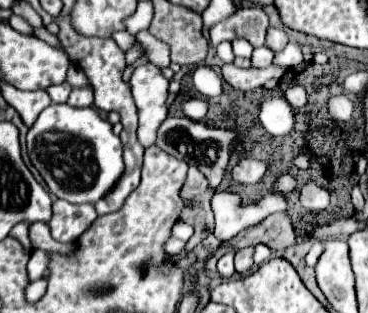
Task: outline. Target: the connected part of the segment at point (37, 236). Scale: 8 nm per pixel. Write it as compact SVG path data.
M33 223L29 229L29 237L35 249L43 249L43 251L51 251L51 253L59 253L59 255L71 255L75 249L75 243L59 243L51 237L49 227L45 223Z

